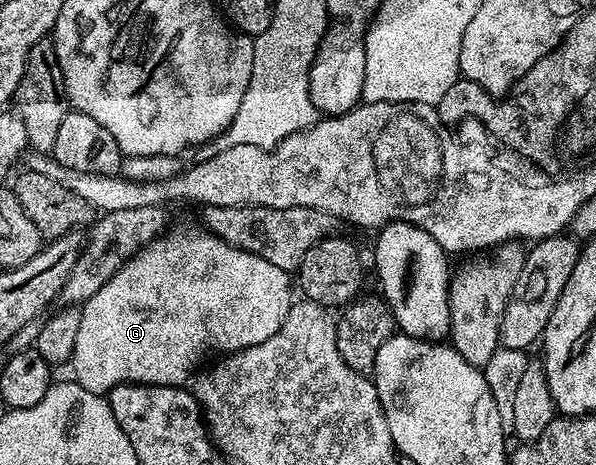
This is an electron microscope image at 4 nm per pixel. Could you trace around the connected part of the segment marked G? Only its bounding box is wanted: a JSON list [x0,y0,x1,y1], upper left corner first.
[72,227,292,395]

